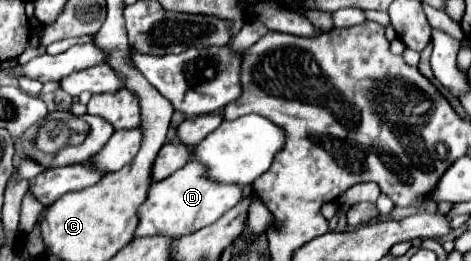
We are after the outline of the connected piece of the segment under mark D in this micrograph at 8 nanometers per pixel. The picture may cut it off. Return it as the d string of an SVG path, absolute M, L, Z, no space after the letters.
M196 161L186 163L174 175L152 183L148 189L146 201L138 207L138 227L134 237L182 237L190 235L214 221L218 221L228 209L232 209L240 201L240 185L222 185L216 181L208 181L204 177L206 169Z

